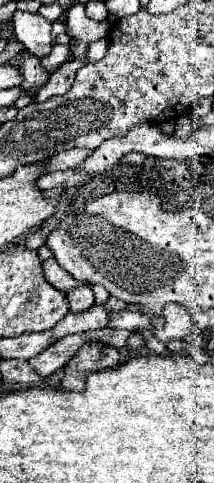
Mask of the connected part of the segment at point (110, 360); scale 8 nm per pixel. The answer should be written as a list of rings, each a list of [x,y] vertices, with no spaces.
[[[87,343],[79,355],[75,355],[65,365],[65,375],[61,387],[65,391],[83,391],[85,377],[95,371],[111,369],[119,365],[119,351],[103,343]]]

